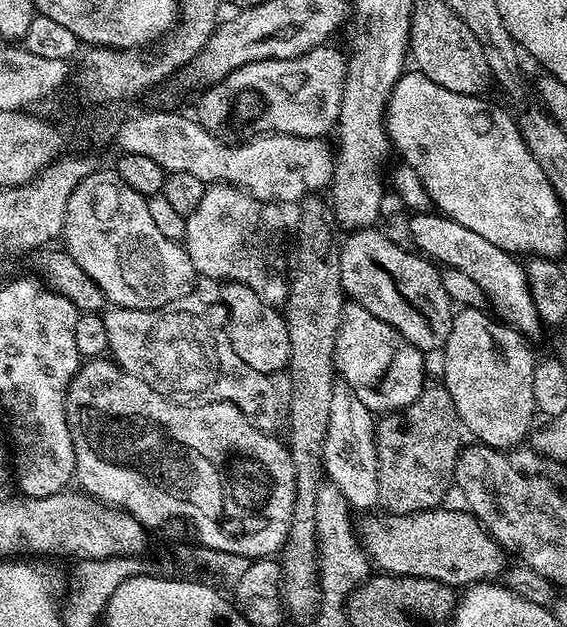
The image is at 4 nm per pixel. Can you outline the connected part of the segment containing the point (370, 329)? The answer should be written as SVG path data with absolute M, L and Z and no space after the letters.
M347 300L337 328L334 369L365 408L372 412L403 412L421 396L424 351L418 350L397 328L377 320L369 308Z

